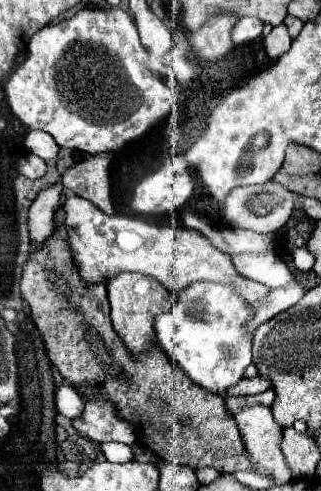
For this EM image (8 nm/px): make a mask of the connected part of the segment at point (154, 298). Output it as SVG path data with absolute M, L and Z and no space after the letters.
M122 272L108 282L108 300L112 308L112 324L116 334L122 338L132 356L142 356L144 352L148 352L152 344L156 344L154 318L158 314L164 314L164 310L172 310L178 296L166 290L158 280L150 276L142 276L136 272Z

